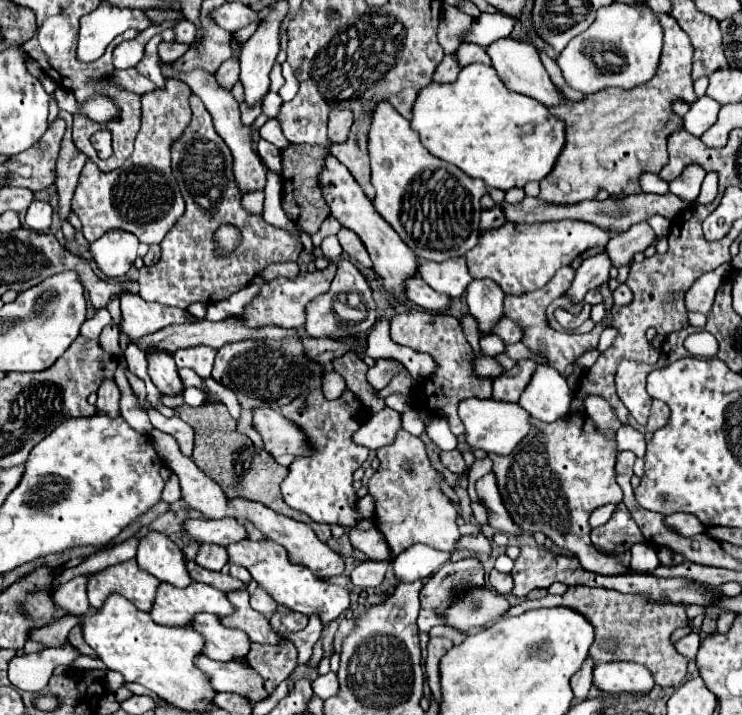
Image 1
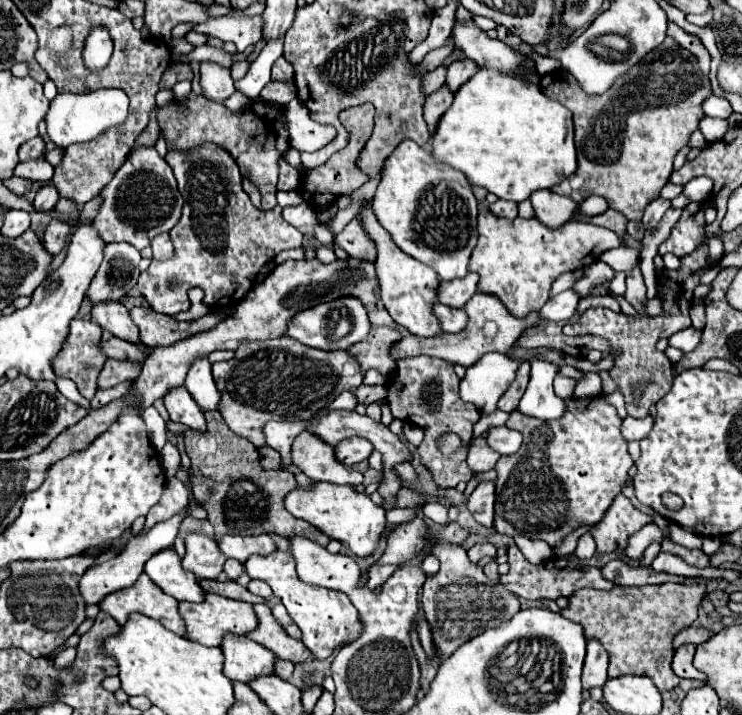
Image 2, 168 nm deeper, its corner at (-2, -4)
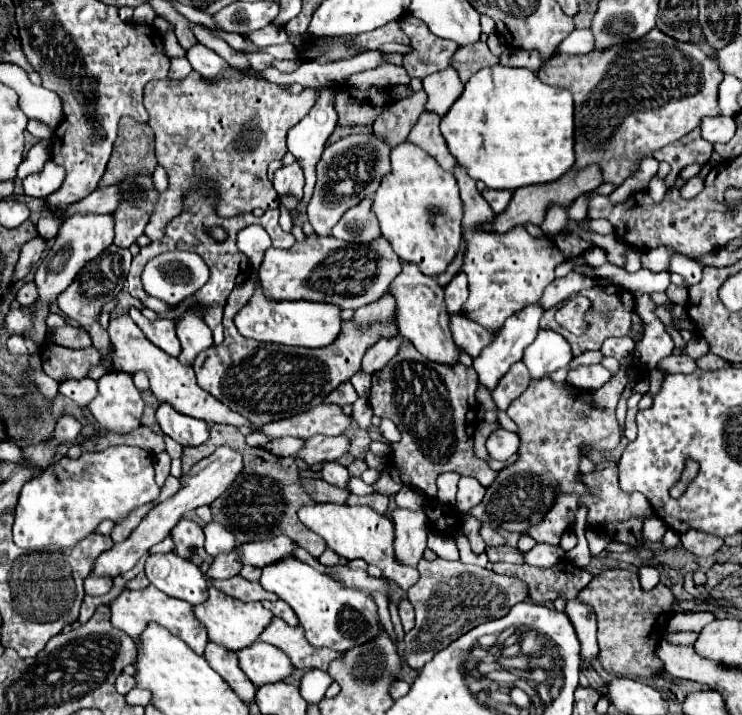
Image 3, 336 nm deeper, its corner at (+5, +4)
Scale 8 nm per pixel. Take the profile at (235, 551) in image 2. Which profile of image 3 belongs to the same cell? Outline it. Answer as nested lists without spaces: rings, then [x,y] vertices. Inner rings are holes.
[[[280,535],[280,537],[268,539],[268,541],[238,545],[236,555],[240,557],[242,563],[254,565],[254,567],[264,567],[264,565],[276,563],[282,557],[292,555],[292,549],[294,549],[294,543],[288,537]]]

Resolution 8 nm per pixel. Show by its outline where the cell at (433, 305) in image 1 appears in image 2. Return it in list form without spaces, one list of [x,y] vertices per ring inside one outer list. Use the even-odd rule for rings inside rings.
[[[441,303],[435,305],[435,315],[439,317],[445,333],[461,333],[469,321],[465,309],[451,309],[451,307],[441,305]]]

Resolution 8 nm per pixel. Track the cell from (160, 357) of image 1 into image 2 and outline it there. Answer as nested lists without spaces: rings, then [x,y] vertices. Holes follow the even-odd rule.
[[[185,387],[171,389],[171,393],[165,395],[165,407],[169,411],[169,419],[181,425],[187,425],[193,431],[207,431],[207,421],[199,405],[191,401],[191,395],[185,391]]]

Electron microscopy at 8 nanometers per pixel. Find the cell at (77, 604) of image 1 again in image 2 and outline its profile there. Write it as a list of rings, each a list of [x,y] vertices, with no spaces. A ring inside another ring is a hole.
[[[187,505],[181,513],[177,513],[175,517],[163,521],[163,523],[157,523],[153,529],[149,529],[145,535],[141,537],[131,537],[127,541],[127,545],[123,547],[121,553],[117,553],[113,559],[101,563],[101,565],[95,565],[91,567],[79,581],[79,589],[83,593],[83,599],[87,601],[87,605],[91,603],[101,603],[109,593],[115,593],[119,589],[125,589],[129,587],[131,583],[137,581],[137,577],[143,573],[143,567],[145,567],[145,561],[151,559],[155,553],[163,551],[163,549],[169,549],[177,537],[177,531],[179,531],[179,525],[181,521],[191,513],[191,505]]]

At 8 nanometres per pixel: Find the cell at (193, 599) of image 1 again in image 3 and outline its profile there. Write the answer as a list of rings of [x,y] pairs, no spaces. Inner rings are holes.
[[[214,587],[208,589],[208,599],[200,605],[194,605],[192,611],[194,611],[194,617],[198,617],[202,621],[202,625],[206,627],[208,639],[218,645],[224,645],[232,651],[252,645],[258,639],[258,635],[264,631],[268,621],[272,619],[272,613],[266,611],[262,607],[262,603],[244,603],[240,599],[232,599],[232,597],[224,595],[222,591],[218,591]]]

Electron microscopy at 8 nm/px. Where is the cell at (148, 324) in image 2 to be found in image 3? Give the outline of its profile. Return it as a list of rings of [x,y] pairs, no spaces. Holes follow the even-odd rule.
[[[132,307],[128,311],[128,315],[134,319],[134,323],[142,329],[142,333],[162,351],[166,351],[168,355],[176,357],[180,353],[180,339],[176,337],[176,323],[174,319],[156,319],[156,321],[148,321],[140,309]]]

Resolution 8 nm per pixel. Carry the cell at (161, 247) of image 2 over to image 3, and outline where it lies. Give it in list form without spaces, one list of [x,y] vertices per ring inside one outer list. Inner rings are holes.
[[[192,71],[188,77],[180,81],[162,79],[162,81],[148,83],[144,89],[144,107],[150,115],[148,125],[156,135],[158,163],[166,169],[170,179],[170,187],[160,195],[154,215],[150,217],[150,223],[146,225],[146,231],[144,231],[150,237],[150,241],[160,241],[164,237],[166,223],[172,221],[176,215],[180,215],[184,191],[192,183],[196,183],[194,175],[200,175],[200,177],[206,175],[204,181],[212,181],[212,183],[216,181],[220,191],[220,201],[218,201],[220,217],[240,215],[256,207],[260,209],[280,207],[278,193],[272,187],[272,183],[266,179],[266,171],[274,159],[284,157],[288,129],[296,125],[312,109],[314,103],[316,103],[314,89],[304,89],[300,95],[290,95],[280,85],[274,85],[266,79],[254,79],[242,73],[224,73],[222,77],[204,79]]]

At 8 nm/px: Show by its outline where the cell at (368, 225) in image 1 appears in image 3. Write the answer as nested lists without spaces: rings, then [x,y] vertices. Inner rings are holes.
[[[404,263],[400,275],[392,281],[388,293],[392,293],[396,301],[396,327],[398,335],[412,341],[414,347],[424,353],[426,359],[436,363],[456,363],[458,351],[452,339],[452,333],[448,329],[448,309],[444,305],[444,289],[438,285],[434,277],[428,277],[420,273],[418,265]]]

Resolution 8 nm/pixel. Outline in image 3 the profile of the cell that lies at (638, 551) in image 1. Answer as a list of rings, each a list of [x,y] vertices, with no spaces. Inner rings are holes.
[[[654,515],[654,517],[650,517],[648,521],[644,521],[644,529],[642,529],[644,541],[658,543],[664,533],[666,533],[666,525],[664,525],[664,521],[660,521],[660,517]]]

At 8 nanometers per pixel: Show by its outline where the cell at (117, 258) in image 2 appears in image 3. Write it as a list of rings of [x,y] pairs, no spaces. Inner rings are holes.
[[[110,245],[108,251],[104,251],[100,257],[92,259],[80,273],[78,277],[74,279],[74,283],[58,297],[58,305],[62,309],[64,315],[72,317],[78,321],[80,327],[84,327],[90,337],[92,337],[92,345],[100,351],[100,357],[102,361],[106,361],[108,357],[112,357],[114,349],[112,349],[112,343],[110,343],[110,337],[106,333],[106,329],[102,329],[98,325],[98,315],[100,315],[100,309],[104,303],[112,301],[114,295],[118,295],[122,291],[122,285],[126,281],[126,275],[128,275],[128,269],[130,269],[130,263],[132,263],[132,255],[128,249],[122,249],[118,245]]]

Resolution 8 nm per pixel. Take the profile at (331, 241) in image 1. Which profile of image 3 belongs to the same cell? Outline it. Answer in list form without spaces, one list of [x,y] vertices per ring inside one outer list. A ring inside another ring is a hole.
[[[318,87],[316,89],[316,105],[310,109],[310,113],[298,123],[294,125],[290,131],[288,131],[288,151],[298,157],[302,161],[302,167],[304,167],[304,175],[306,175],[306,185],[304,185],[304,197],[302,197],[302,203],[308,205],[308,201],[312,199],[312,193],[314,193],[314,185],[316,185],[316,163],[320,161],[320,155],[324,151],[324,145],[326,145],[326,139],[332,135],[332,131],[336,129],[336,111],[334,111],[334,103],[332,103],[332,89],[330,87]]]

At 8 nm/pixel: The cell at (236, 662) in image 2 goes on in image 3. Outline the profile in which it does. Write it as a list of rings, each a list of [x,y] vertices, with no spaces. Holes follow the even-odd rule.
[[[256,641],[256,645],[248,645],[248,649],[238,649],[236,655],[240,669],[256,687],[284,681],[294,671],[290,659],[280,649],[262,641]]]

